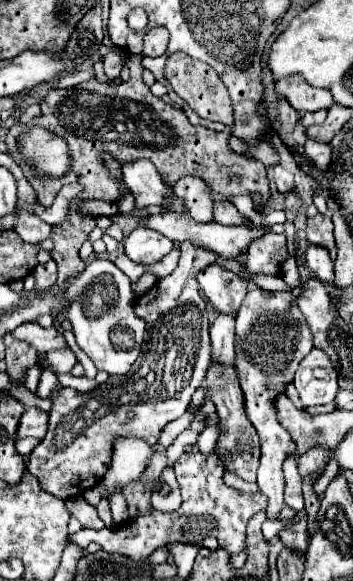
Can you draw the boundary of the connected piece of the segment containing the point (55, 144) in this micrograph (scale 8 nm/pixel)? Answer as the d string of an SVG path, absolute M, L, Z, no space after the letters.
M30 128L20 140L20 148L26 160L46 176L60 178L70 170L70 152L66 142L44 128Z

